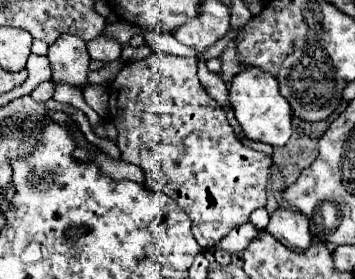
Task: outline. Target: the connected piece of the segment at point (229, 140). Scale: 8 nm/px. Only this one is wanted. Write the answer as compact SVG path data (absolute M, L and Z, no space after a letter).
M152 52L148 58L144 60L134 60L134 62L128 62L120 72L118 76L112 80L110 84L110 116L112 116L112 124L116 126L118 130L118 148L122 152L122 160L128 162L128 164L136 164L138 168L142 168L144 172L144 186L148 186L150 190L154 192L164 192L166 196L170 196L180 208L184 208L184 212L192 218L192 234L196 238L196 242L208 250L208 248L214 248L234 226L238 224L244 224L248 222L248 216L256 210L256 208L262 208L266 204L266 182L268 182L268 176L270 176L270 166L272 166L272 158L266 156L264 152L256 152L248 146L244 146L232 126L228 124L226 120L226 114L222 110L222 106L204 90L204 86L200 84L198 80L198 58L196 56L174 56L174 54L162 54L162 52Z

